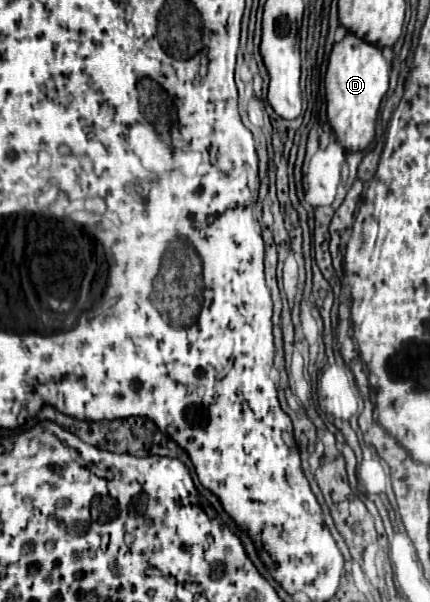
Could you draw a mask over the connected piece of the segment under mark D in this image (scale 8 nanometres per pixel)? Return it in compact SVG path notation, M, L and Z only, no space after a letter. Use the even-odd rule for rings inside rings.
M348 33L334 45L326 71L326 111L328 123L338 143L344 143L344 151L366 149L376 133L376 117L382 97L388 91L390 63L382 57L382 51L374 45Z

